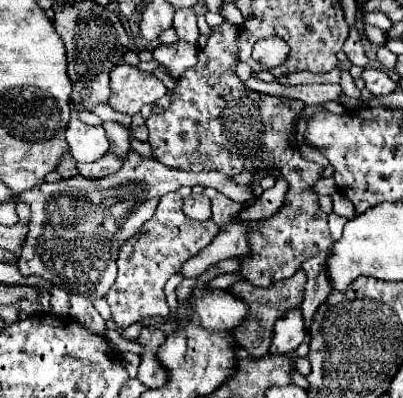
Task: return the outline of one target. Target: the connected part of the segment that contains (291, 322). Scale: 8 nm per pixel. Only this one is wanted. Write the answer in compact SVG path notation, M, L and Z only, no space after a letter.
M295 307L283 315L273 329L273 343L269 353L291 353L305 341L305 321L301 309Z

